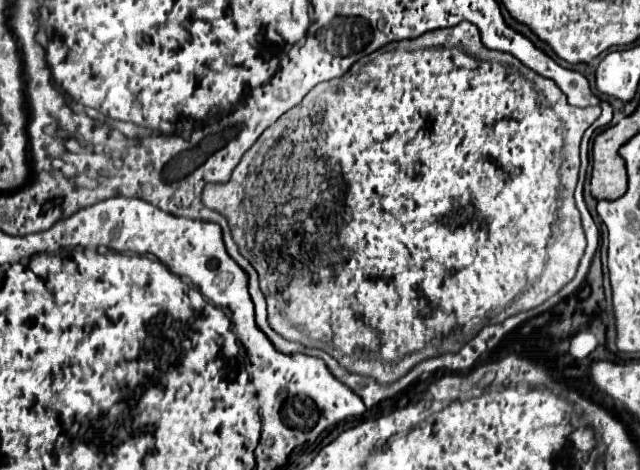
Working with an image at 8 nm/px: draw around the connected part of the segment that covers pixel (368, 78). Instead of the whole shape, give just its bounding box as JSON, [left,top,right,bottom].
[202,21,600,385]

